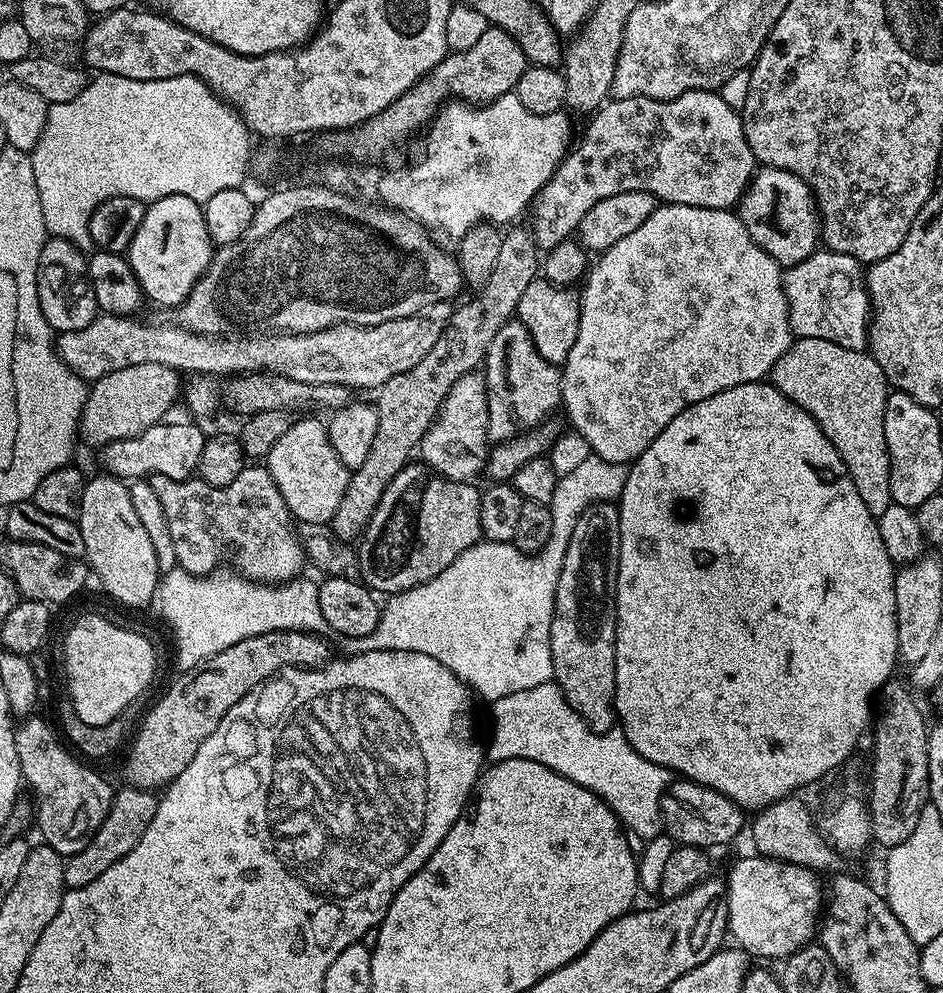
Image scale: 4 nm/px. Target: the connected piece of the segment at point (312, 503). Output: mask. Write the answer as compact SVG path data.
M314 418L293 419L290 430L286 430L286 434L282 434L282 438L270 446L266 467L270 478L274 478L274 486L278 486L278 494L282 494L282 502L286 502L293 521L300 524L328 524L334 518L334 510L338 510L342 503L342 494L346 494L350 470L338 458L338 454L334 454L325 421L310 419Z

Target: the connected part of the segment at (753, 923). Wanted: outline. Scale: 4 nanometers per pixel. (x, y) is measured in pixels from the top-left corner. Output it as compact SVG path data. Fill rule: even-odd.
M751 854L752 856L744 856L732 869L729 870L728 876L726 875L727 883L727 899L728 899L728 929L731 939L736 940L735 943L739 947L743 948L748 953L749 957L756 958L761 956L764 960L777 960L777 962L783 961L785 958L794 955L800 949L806 947L807 944L813 943L814 937L818 932L818 921L822 916L822 903L824 896L822 888L820 892L820 880L815 871L811 868L803 868L801 864L790 864L786 860L774 860L770 856L762 856L759 854Z

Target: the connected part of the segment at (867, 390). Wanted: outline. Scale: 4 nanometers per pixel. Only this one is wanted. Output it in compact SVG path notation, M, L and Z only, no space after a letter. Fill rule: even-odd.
M826 338L793 339L791 346L774 362L770 382L790 402L802 406L818 422L842 458L848 476L858 486L866 510L878 517L892 504L890 454L886 450L884 411L890 391L882 366L867 351L850 350Z

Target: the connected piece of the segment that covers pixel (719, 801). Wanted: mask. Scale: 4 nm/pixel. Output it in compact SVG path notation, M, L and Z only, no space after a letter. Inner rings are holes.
M680 778L671 785L670 791L662 798L664 832L677 845L689 844L695 848L713 850L719 844L728 844L740 831L745 831L745 809L738 807L728 795L705 784L695 784L687 778Z

